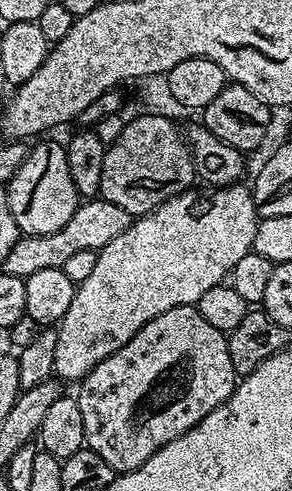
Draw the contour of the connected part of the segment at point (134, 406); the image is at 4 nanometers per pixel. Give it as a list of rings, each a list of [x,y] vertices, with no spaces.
[[[178,306],[174,310],[166,310],[166,314],[158,314],[150,322],[146,322],[146,326],[142,326],[134,334],[134,338],[130,338],[130,342],[126,342],[126,346],[122,346],[118,350],[114,350],[114,354],[102,358],[102,362],[98,362],[94,366],[94,370],[90,370],[90,374],[86,374],[84,379],[79,381],[80,392],[78,391],[76,401],[82,410],[84,443],[91,448],[94,454],[98,454],[98,458],[103,458],[106,466],[113,468],[116,473],[129,472],[142,466],[142,462],[146,462],[146,458],[150,458],[150,454],[154,454],[162,446],[166,446],[166,442],[174,442],[174,438],[178,438],[182,434],[186,434],[186,430],[198,426],[198,422],[202,422],[202,418],[206,418],[206,414],[210,414],[210,410],[222,406],[222,402],[226,402],[230,398],[237,383],[238,377],[234,370],[234,362],[230,362],[227,335],[214,330],[214,326],[210,326],[210,322],[206,322],[206,318],[202,318],[199,307]]]

